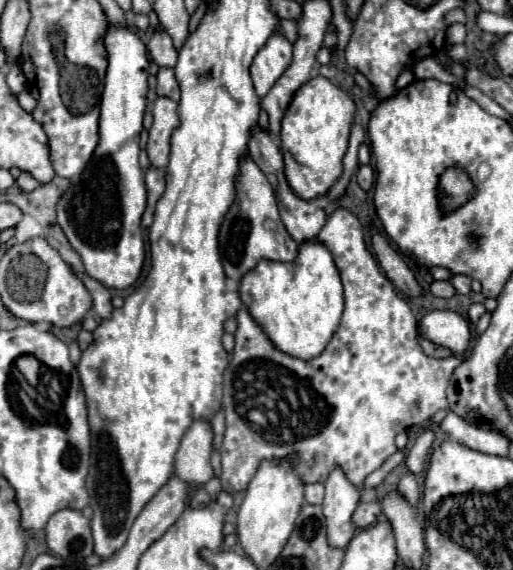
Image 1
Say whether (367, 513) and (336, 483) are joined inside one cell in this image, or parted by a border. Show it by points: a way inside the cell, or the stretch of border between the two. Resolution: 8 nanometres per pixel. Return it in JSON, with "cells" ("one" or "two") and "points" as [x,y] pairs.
{"cells":"two","points":[[357,530],[356,526],[353,524],[352,517],[353,512],[357,509],[357,506],[362,501]]}

